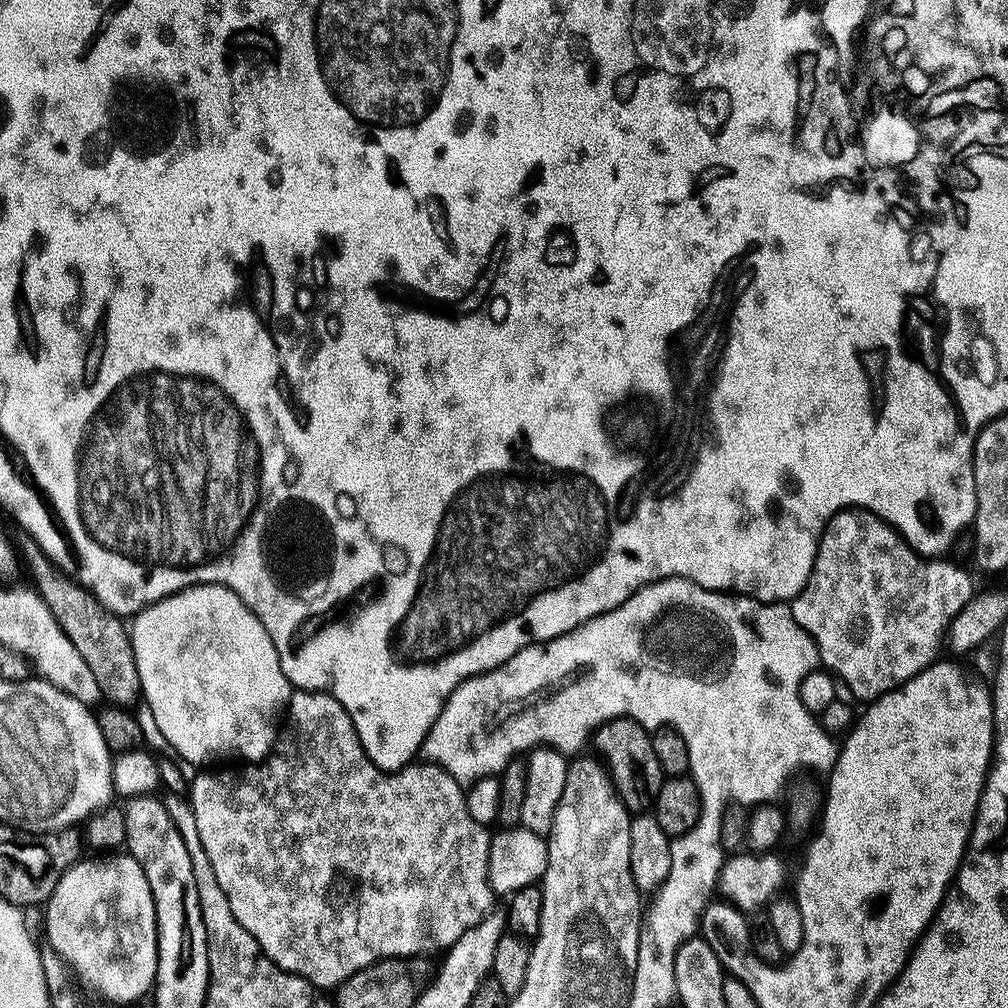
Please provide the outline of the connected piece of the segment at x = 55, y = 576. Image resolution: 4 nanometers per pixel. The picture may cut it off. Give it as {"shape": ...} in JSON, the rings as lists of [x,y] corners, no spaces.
{"shape":[[[24,534],[21,537],[20,544],[18,540],[18,556],[26,572],[28,568],[28,576],[32,579],[31,587],[40,595],[42,602],[50,606],[50,614],[54,614],[54,622],[62,626],[66,638],[74,642],[78,655],[84,659],[86,667],[98,681],[101,697],[112,706],[132,706],[135,700],[141,699],[142,693],[132,638],[125,621],[106,606],[102,606],[102,602],[98,602],[93,592],[67,576],[31,536]]]}

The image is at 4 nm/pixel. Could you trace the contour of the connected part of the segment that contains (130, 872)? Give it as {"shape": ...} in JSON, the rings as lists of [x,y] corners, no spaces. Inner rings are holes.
{"shape":[[[104,854],[96,859],[100,860],[81,858],[66,870],[66,874],[62,874],[52,897],[46,901],[46,938],[95,995],[113,1005],[132,1004],[147,992],[149,995],[156,983],[158,946],[154,898],[150,894],[150,882],[146,882],[146,874],[133,856]]]}

